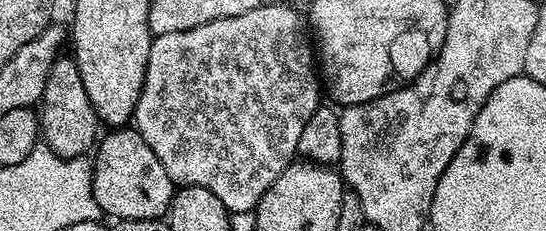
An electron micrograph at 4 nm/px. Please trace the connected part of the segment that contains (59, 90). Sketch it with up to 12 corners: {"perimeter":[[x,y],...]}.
{"perimeter":[[74,57],[49,70],[37,106],[54,157],[90,155],[101,134]]}

